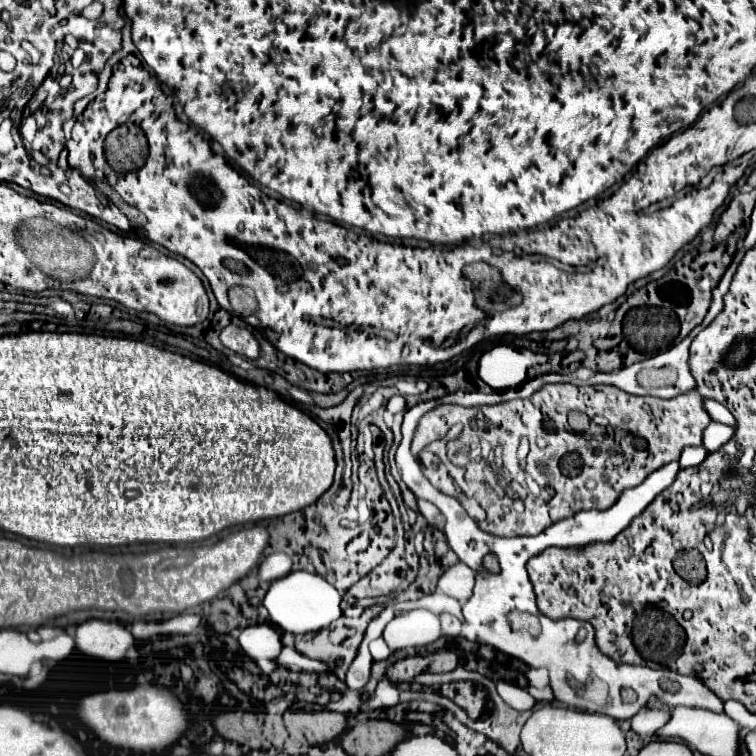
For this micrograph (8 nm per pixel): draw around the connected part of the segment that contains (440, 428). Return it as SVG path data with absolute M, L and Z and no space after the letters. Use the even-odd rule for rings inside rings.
M439 405L435 409L431 409L429 413L425 413L415 429L415 437L413 437L413 447L421 447L419 453L435 439L441 439L445 435L445 431L449 427L453 427L455 423L461 423L467 419L467 413L463 407L459 405Z

